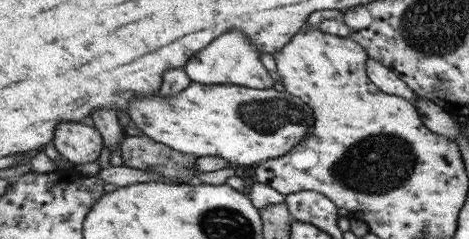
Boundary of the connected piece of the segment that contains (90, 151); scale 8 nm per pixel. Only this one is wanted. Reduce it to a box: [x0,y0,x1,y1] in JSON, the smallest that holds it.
[53,122,105,166]

